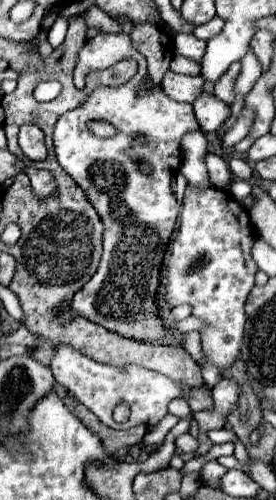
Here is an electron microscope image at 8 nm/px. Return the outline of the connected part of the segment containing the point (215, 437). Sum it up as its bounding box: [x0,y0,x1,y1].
[208,429,238,443]

